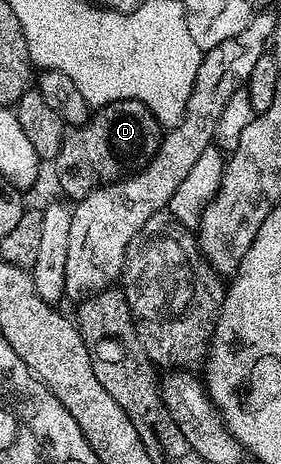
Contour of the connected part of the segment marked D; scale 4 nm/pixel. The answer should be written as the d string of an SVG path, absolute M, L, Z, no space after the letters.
M129 98L95 109L89 121L67 133L60 152L52 159L52 166L58 173L58 186L67 194L67 199L87 198L99 186L119 177L118 162L122 166L131 162L134 168L147 166L163 137L162 123L140 100Z

